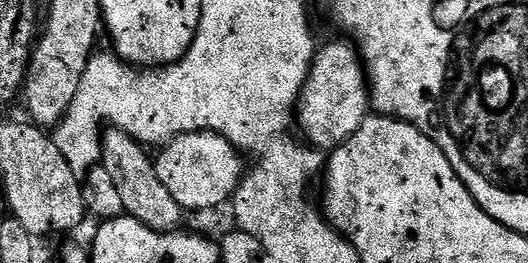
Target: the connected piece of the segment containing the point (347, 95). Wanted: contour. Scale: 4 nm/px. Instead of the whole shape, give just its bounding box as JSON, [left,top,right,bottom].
[297,43,369,150]

